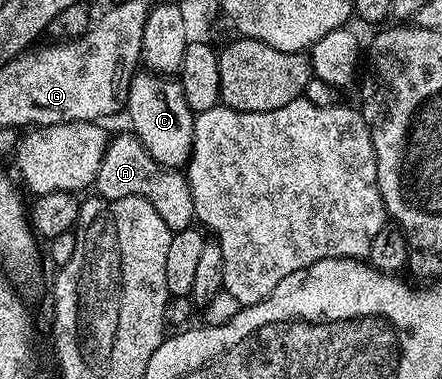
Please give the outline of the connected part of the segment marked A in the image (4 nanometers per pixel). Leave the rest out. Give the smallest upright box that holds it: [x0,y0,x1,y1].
[94,132,196,231]

